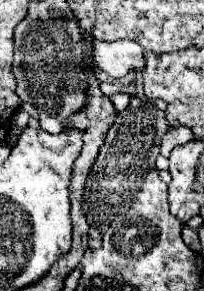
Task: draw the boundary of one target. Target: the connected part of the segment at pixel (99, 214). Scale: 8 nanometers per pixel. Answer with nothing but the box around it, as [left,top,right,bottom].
[84,96,170,232]

